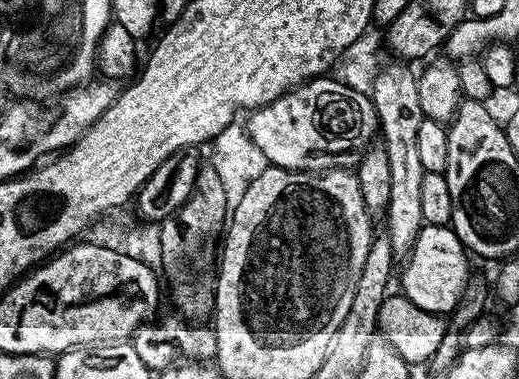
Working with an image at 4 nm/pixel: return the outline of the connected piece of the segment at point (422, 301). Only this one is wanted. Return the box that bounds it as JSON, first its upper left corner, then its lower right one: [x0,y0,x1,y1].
[401,223,472,314]

